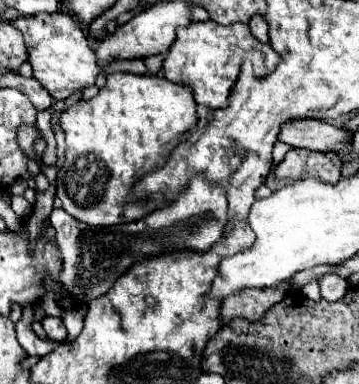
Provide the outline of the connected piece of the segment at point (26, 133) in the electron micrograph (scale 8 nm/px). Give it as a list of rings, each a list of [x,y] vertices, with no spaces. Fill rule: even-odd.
[[[23,126],[23,130],[19,130],[19,146],[29,158],[33,158],[33,140],[37,136],[39,134],[37,134],[35,126]]]

